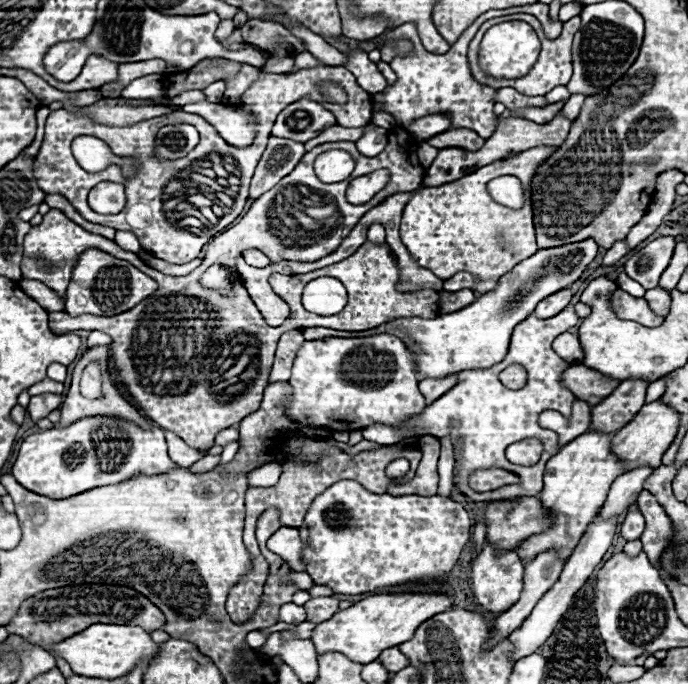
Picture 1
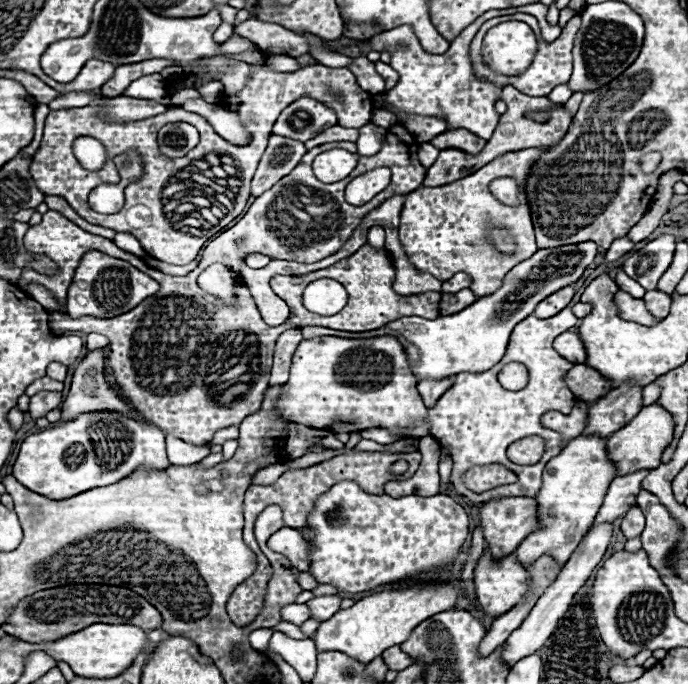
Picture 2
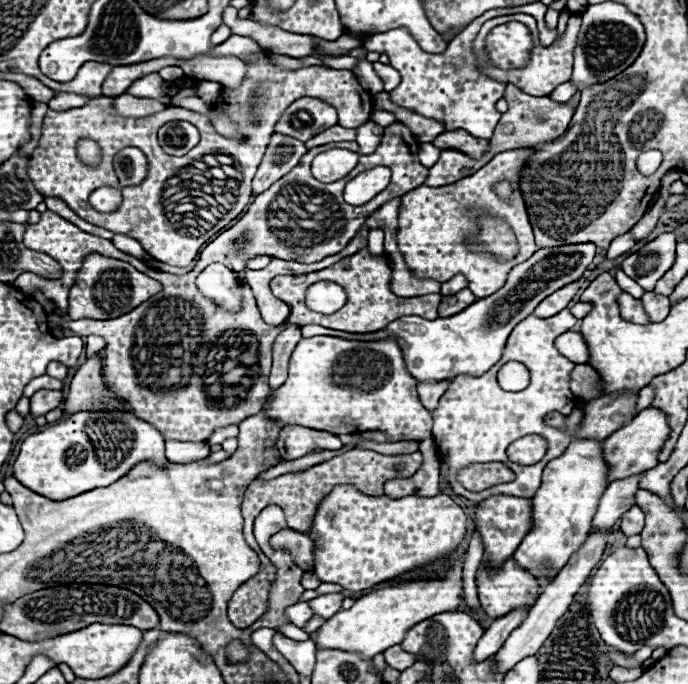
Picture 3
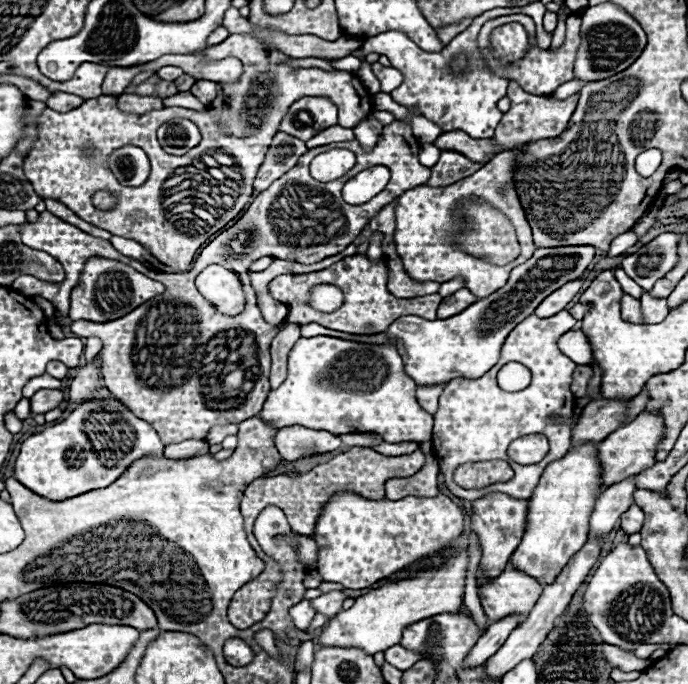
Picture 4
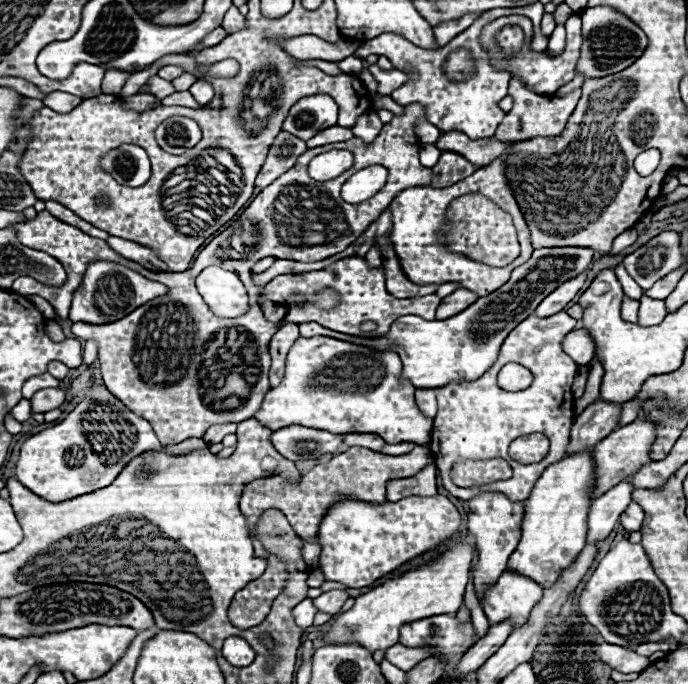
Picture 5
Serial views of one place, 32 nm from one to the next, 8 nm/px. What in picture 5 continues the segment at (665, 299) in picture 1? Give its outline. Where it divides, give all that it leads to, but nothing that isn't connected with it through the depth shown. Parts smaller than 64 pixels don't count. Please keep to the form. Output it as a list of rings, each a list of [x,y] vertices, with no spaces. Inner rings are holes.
[[[648,296],[640,298],[640,318],[638,324],[640,326],[654,326],[660,324],[666,318],[666,302],[664,300],[654,300]]]

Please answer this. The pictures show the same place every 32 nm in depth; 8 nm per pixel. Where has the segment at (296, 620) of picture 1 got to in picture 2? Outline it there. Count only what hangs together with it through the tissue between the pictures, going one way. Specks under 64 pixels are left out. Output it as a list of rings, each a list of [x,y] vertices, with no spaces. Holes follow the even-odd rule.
[[[286,604],[282,608],[282,620],[284,622],[292,622],[296,626],[300,626],[302,622],[306,622],[310,618],[310,612],[306,608],[306,604]]]

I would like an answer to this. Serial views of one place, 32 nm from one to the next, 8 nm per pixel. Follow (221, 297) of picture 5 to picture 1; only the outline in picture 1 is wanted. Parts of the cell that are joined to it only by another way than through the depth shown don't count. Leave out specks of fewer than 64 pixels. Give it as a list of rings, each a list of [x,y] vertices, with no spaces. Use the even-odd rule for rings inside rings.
[[[214,264],[214,266],[210,266],[206,272],[204,272],[204,276],[202,276],[202,286],[206,286],[206,288],[216,288],[218,292],[228,292],[232,286],[230,286],[230,272],[224,268],[224,266],[218,266],[218,264]]]

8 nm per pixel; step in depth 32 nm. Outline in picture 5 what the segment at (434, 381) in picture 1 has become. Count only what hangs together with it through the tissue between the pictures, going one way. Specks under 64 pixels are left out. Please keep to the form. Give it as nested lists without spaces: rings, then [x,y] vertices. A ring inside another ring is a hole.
[[[418,388],[416,390],[416,404],[422,412],[426,412],[426,416],[436,416],[436,394],[440,388]]]

